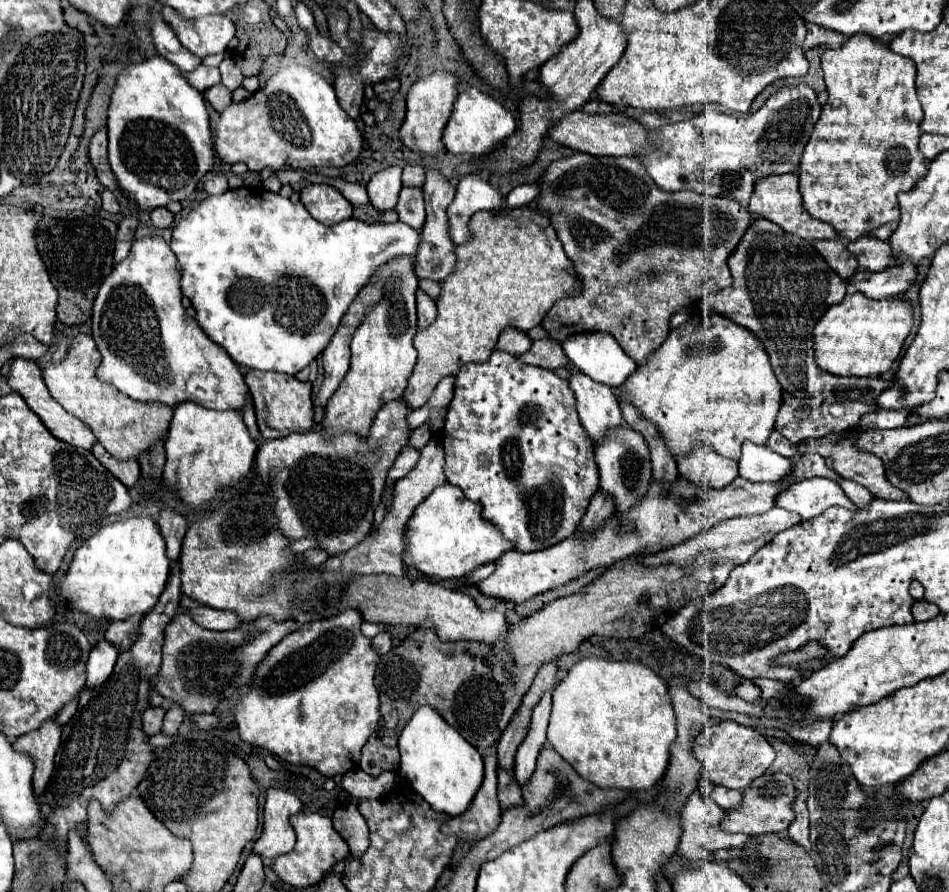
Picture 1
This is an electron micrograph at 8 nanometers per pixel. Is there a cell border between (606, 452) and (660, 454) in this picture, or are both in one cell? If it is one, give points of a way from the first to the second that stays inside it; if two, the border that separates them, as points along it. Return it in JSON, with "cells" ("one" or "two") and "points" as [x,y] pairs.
{"cells":"two","points":[[625,425],[628,425],[631,429],[638,431],[646,439],[648,448],[650,449],[653,479]]}

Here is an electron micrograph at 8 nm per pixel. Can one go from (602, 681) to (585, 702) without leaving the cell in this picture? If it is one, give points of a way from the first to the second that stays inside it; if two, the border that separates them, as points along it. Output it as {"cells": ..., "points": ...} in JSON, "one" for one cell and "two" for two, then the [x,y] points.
{"cells":"one","points":[[594,675]]}

